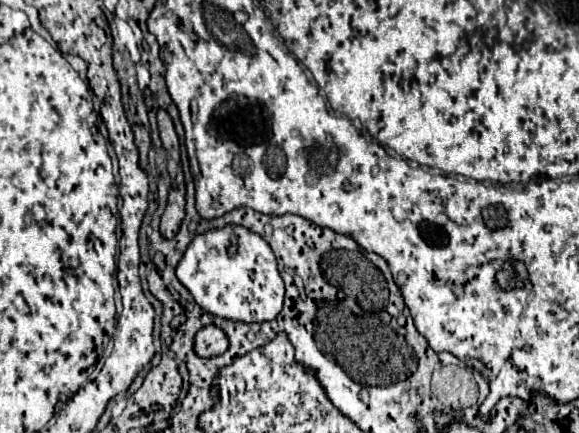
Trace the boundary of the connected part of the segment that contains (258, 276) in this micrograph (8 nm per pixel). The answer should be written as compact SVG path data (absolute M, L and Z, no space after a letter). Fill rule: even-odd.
M226 225L196 235L176 267L176 277L204 311L244 323L268 321L282 311L284 281L266 239L242 225ZM258 299L270 299L266 305Z

